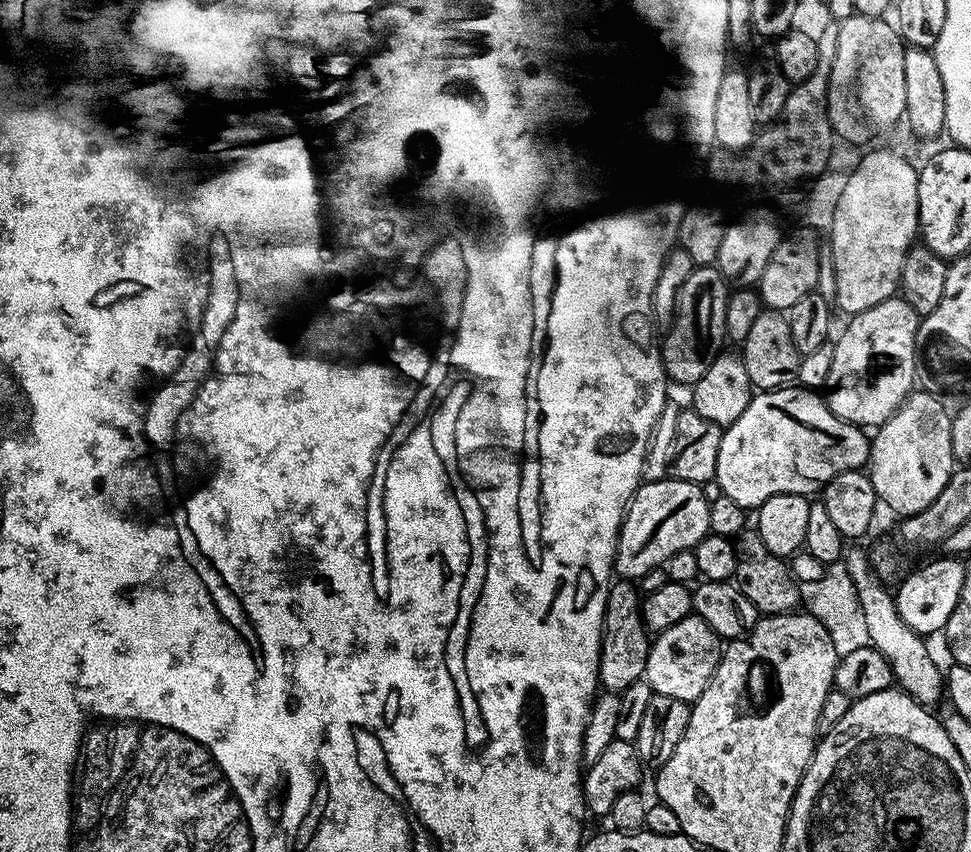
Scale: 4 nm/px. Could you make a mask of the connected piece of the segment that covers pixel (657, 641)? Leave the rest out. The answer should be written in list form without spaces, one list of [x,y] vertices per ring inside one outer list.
[[[695,614],[687,616],[651,641],[644,679],[655,695],[695,702],[702,690],[706,690],[720,661],[721,651],[721,637],[710,630],[710,626],[706,626],[703,618]]]

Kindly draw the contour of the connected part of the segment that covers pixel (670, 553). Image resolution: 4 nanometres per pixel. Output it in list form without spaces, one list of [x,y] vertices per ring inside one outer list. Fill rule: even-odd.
[[[665,478],[662,480],[648,480],[641,483],[640,487],[628,503],[628,510],[624,513],[624,521],[620,527],[620,536],[616,539],[616,558],[614,561],[614,572],[617,577],[639,581],[646,570],[654,570],[667,565],[680,551],[693,551],[702,538],[709,535],[710,510],[706,494],[702,494],[700,485]]]

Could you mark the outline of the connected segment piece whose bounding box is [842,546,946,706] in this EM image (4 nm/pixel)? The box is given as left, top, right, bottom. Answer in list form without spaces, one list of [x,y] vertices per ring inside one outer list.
[[[852,546],[845,551],[842,561],[846,570],[853,579],[854,586],[857,587],[858,598],[863,617],[866,618],[867,633],[869,635],[869,645],[877,648],[886,658],[886,662],[892,668],[895,681],[903,691],[909,696],[913,696],[919,704],[925,706],[939,705],[946,692],[946,680],[942,675],[942,668],[936,665],[936,660],[932,657],[932,652],[928,649],[929,641],[920,636],[906,622],[902,622],[902,614],[898,614],[896,597],[891,591],[886,589],[885,581],[877,576],[872,569],[872,562],[867,551]]]

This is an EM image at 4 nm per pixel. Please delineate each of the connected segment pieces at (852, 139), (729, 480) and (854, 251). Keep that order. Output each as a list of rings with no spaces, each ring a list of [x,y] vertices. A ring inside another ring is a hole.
[[[855,15],[838,24],[838,54],[834,54],[834,70],[830,70],[830,90],[828,91],[828,117],[833,133],[849,144],[863,146],[867,140],[875,138],[879,132],[901,123],[906,106],[906,47],[899,31],[890,29],[878,16]]]
[[[789,386],[786,388],[774,388],[771,390],[760,390],[753,395],[752,400],[746,406],[746,410],[742,410],[742,418],[738,418],[733,424],[724,428],[724,437],[718,446],[718,466],[716,467],[716,481],[722,486],[725,496],[734,498],[734,502],[738,502],[738,506],[742,506],[745,510],[759,509],[760,505],[766,503],[770,498],[780,495],[781,492],[786,494],[794,494],[795,496],[811,497],[813,494],[819,493],[825,484],[828,484],[838,474],[843,472],[855,472],[863,469],[870,460],[870,436],[863,427],[851,424],[848,420],[843,420],[835,416],[828,408],[827,399],[819,391],[801,388],[799,386]]]
[[[876,148],[873,152],[865,151],[861,155],[857,168],[850,174],[849,182],[843,188],[830,229],[830,247],[837,275],[837,298],[834,303],[837,309],[840,307],[847,314],[855,314],[870,310],[870,306],[878,306],[878,302],[891,300],[897,295],[906,254],[913,248],[920,227],[919,177],[917,165],[912,165],[906,157],[896,152],[883,152]]]

